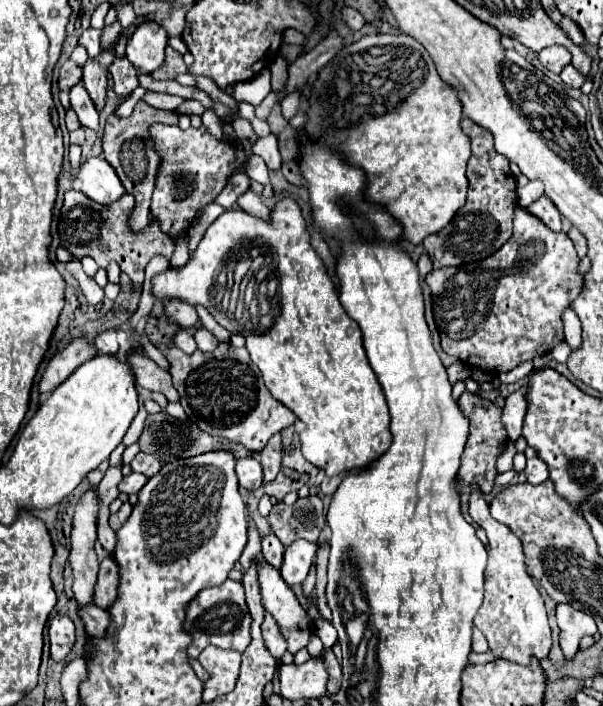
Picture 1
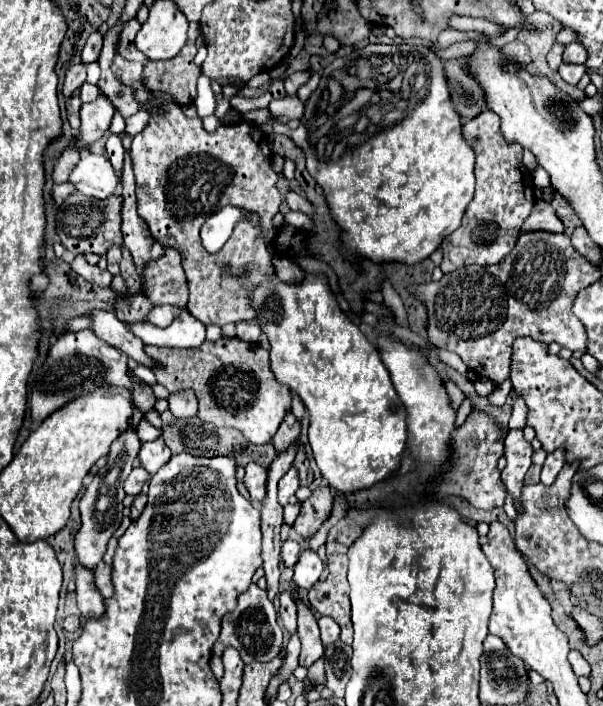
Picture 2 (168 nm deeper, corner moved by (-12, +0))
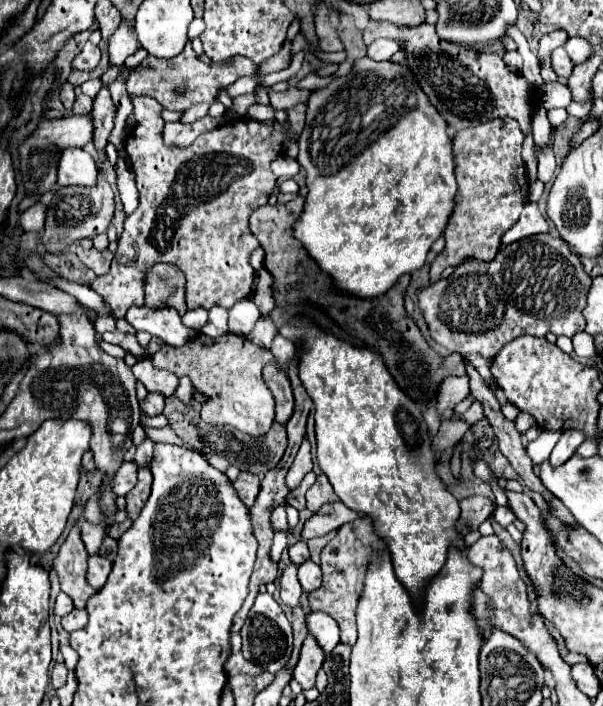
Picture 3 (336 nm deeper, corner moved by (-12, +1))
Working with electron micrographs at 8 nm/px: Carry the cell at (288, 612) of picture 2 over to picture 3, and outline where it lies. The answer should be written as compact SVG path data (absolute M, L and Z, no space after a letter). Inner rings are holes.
M290 562L280 574L280 598L286 606L294 608L300 602L300 594L302 594L302 586L296 578L296 564Z

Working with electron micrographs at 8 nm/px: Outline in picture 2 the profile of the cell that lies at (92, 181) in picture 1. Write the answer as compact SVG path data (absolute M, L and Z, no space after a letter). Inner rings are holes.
M84 151L80 163L70 173L70 179L80 193L94 199L108 199L120 189L120 179L108 157Z

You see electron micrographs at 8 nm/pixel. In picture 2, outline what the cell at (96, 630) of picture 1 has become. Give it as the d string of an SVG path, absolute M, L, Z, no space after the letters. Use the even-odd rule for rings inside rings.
M76 565L76 601L84 619L98 619L104 615L104 597L96 591L92 573Z

